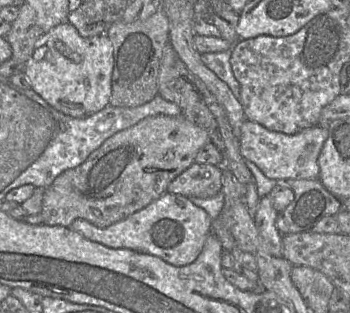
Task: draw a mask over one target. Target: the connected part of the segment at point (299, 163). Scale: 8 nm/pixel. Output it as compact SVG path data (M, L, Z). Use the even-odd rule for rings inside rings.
M245 120L240 128L238 139L240 152L245 160L253 162L266 177L285 181L319 178L318 157L327 137L327 126L316 125L295 134L285 134Z

